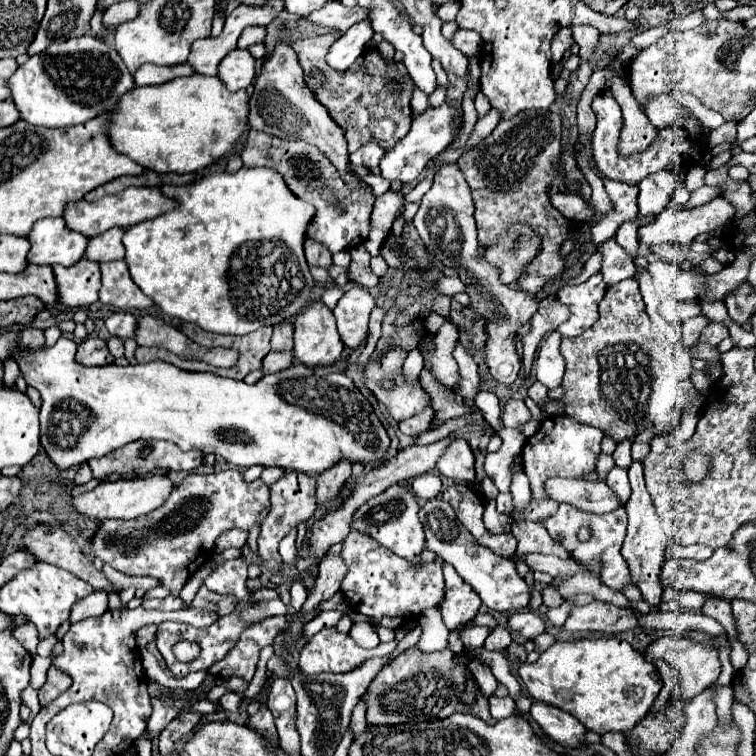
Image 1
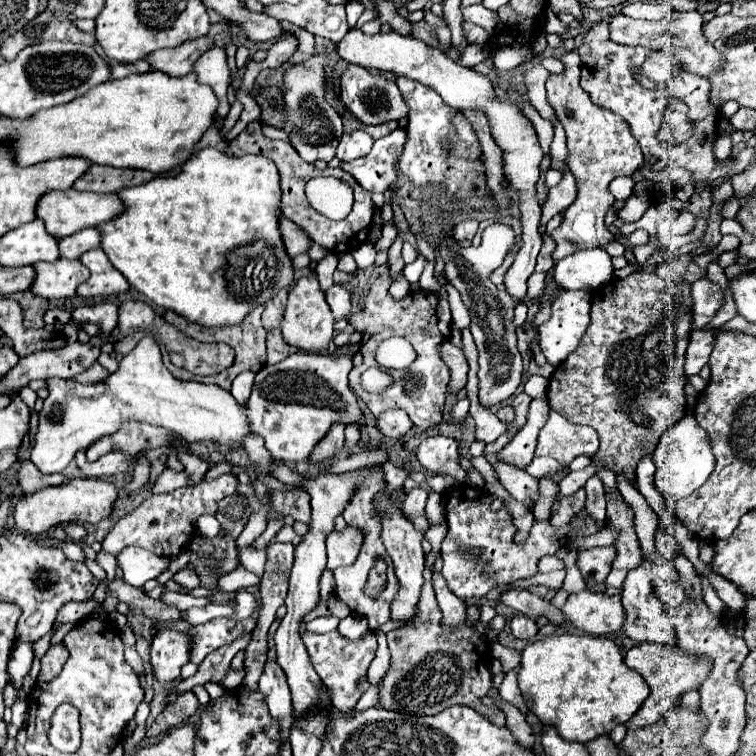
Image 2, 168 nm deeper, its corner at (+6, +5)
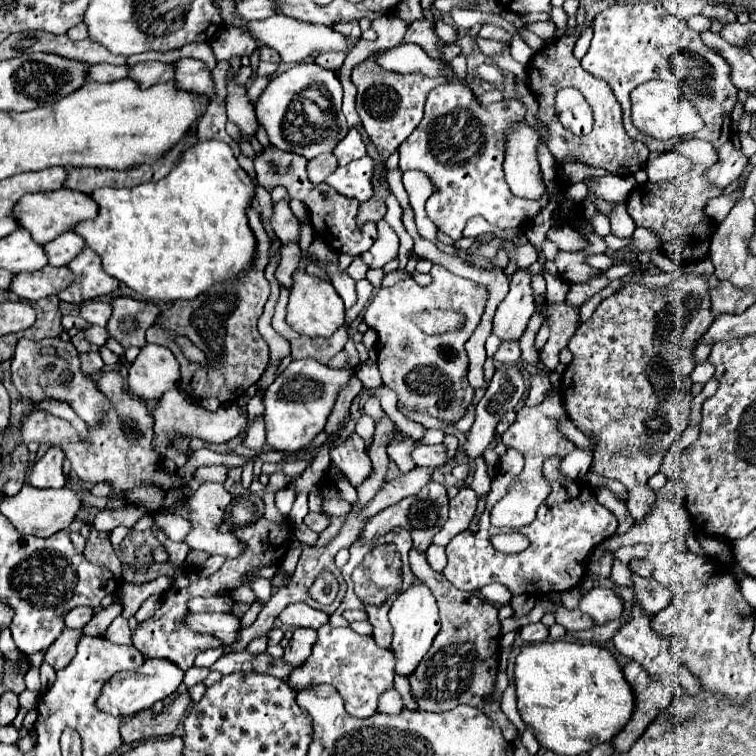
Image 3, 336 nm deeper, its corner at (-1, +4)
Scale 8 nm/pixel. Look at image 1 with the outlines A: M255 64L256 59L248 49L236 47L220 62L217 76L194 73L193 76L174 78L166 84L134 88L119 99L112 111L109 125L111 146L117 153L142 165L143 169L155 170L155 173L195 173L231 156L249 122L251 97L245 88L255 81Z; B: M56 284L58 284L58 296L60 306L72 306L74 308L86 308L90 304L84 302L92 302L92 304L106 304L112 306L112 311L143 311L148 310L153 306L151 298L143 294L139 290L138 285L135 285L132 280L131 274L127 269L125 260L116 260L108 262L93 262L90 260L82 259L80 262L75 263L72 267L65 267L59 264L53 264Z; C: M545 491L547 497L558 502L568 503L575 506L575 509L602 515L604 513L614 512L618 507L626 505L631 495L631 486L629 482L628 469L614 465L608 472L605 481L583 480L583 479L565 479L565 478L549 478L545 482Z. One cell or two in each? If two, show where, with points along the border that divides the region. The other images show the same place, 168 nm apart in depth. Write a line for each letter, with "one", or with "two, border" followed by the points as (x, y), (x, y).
A: two, border (217, 75), (228, 89), (244, 89)
B: two, border (100, 263), (101, 286), (98, 291), (98, 303)
C: two, border (605, 481), (614, 493), (622, 505)

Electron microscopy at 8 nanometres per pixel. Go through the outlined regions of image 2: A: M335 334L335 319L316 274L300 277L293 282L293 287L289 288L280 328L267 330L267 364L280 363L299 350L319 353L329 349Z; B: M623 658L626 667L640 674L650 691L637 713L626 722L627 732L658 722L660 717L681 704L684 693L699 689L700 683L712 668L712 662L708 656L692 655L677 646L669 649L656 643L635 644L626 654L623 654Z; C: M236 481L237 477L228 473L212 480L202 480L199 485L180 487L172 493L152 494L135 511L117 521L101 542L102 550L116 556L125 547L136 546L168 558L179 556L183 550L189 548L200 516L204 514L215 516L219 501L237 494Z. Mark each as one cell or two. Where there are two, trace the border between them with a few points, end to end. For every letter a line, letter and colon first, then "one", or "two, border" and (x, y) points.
A: two, border (280, 328), (281, 336), (298, 350)
B: one
C: one

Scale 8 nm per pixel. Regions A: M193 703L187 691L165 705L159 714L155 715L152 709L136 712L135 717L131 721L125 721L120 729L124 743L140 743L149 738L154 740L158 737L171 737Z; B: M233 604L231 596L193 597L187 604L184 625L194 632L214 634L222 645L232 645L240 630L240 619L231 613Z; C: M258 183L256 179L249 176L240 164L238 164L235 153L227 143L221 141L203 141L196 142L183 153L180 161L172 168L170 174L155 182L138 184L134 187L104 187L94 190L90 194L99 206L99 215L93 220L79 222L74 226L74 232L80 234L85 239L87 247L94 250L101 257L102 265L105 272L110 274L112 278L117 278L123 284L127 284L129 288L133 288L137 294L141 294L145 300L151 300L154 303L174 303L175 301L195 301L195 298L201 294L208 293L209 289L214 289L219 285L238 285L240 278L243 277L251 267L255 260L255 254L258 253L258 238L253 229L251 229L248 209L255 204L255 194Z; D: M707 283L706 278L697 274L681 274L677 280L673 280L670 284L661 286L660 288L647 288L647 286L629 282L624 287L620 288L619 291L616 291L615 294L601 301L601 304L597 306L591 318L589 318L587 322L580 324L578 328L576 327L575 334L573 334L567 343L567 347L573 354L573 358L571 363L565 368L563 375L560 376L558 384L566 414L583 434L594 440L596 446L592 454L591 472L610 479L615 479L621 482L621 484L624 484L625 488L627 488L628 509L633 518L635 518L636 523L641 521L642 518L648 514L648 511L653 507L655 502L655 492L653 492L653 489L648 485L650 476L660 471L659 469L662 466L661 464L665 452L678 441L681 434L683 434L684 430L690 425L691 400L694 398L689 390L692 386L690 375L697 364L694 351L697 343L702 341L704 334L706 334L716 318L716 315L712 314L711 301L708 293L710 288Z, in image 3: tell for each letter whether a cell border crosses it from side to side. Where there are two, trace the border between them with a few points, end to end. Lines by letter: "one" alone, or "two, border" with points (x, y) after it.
A: one
B: two, border (188, 611), (209, 611), (230, 613)
C: one
D: one

